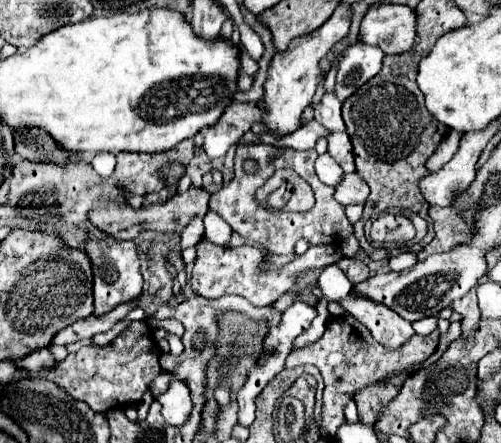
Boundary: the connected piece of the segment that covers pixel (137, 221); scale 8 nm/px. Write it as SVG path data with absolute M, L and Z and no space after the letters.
M191 186L187 192L177 192L171 200L167 200L165 204L159 204L159 206L143 206L143 208L135 210L131 206L111 204L105 208L95 208L89 212L89 220L97 228L109 232L111 236L115 236L119 240L135 240L139 236L139 232L143 232L143 230L183 232L195 216L205 218L207 212L209 212L209 192L205 188Z

